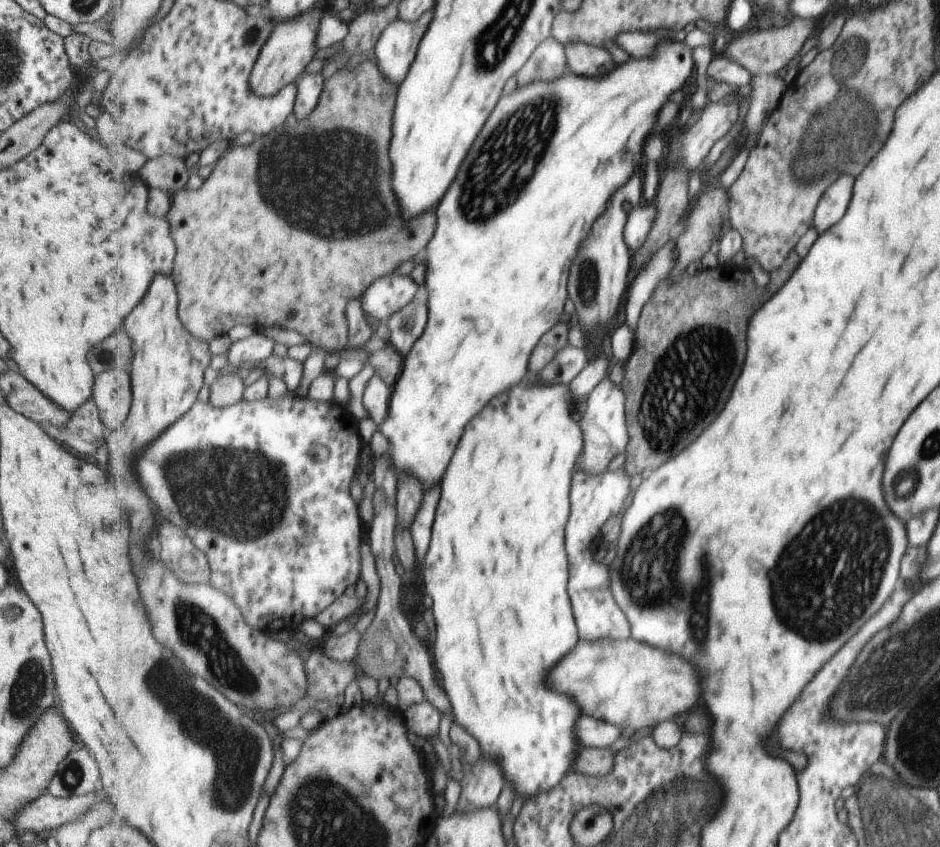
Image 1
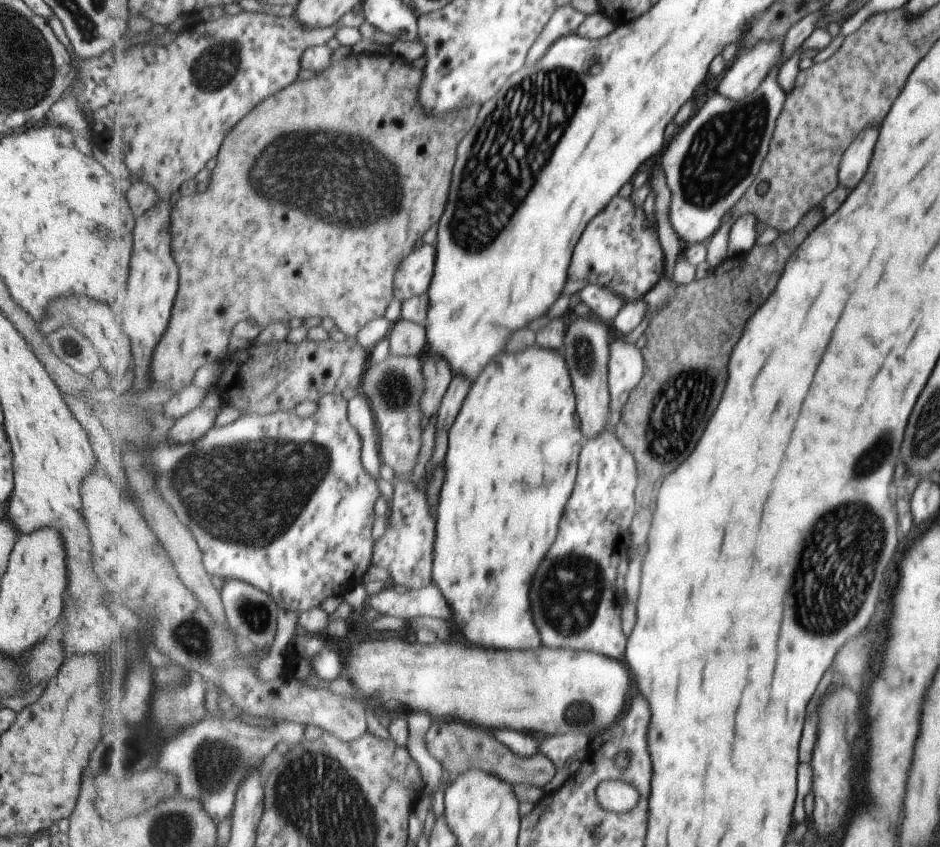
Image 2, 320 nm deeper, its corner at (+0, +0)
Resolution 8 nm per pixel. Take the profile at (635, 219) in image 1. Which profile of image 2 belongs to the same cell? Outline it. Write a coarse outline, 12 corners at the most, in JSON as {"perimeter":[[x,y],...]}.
{"perimeter":[[787,30],[756,93],[717,92],[667,148],[669,220],[707,243],[756,182],[786,98]]}

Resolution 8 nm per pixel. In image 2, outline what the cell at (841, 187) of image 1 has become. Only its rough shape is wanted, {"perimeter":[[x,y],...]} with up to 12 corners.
{"perimeter":[[865,128],[841,154],[839,186],[855,186],[867,170],[877,128]]}

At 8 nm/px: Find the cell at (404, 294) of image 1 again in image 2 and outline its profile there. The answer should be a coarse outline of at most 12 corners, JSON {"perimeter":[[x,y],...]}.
{"perimeter":[[424,244],[400,265],[394,300],[428,293],[436,244]]}

